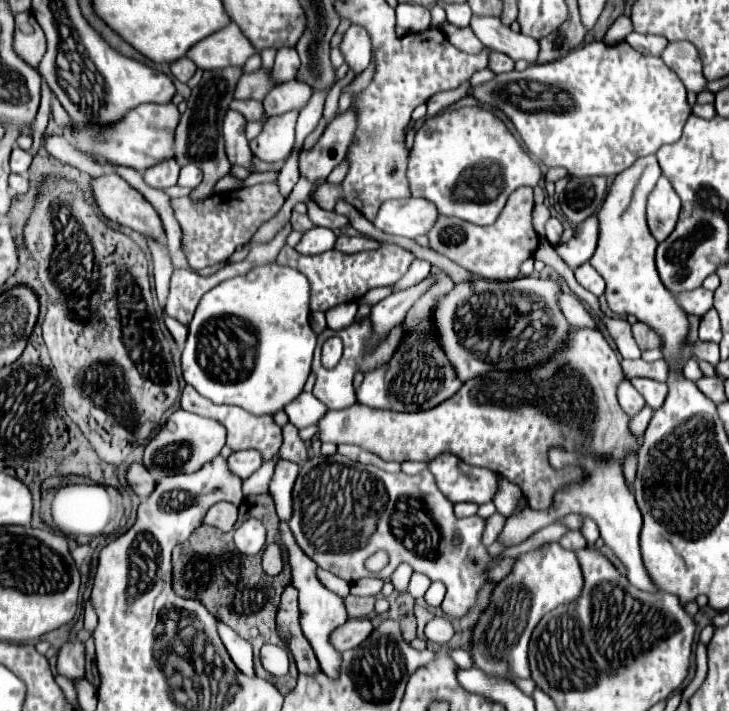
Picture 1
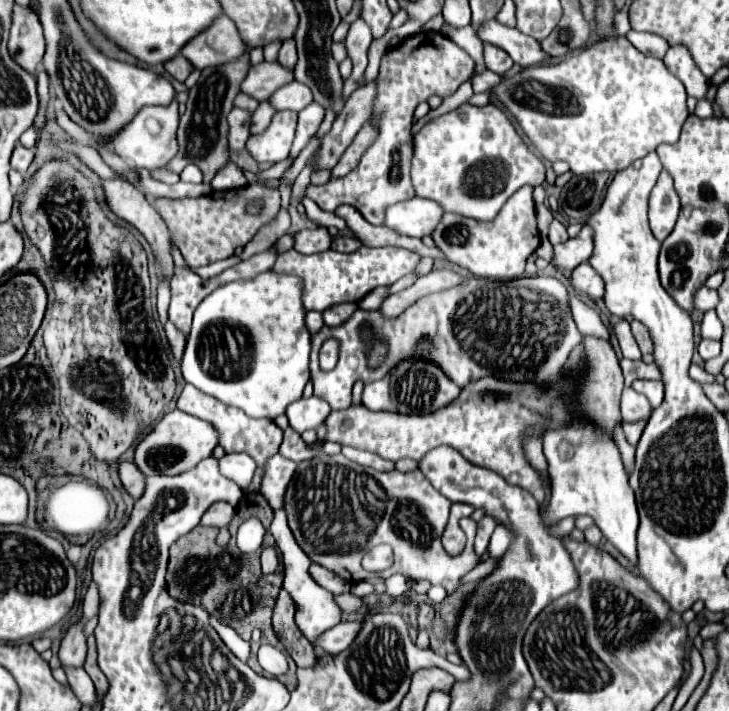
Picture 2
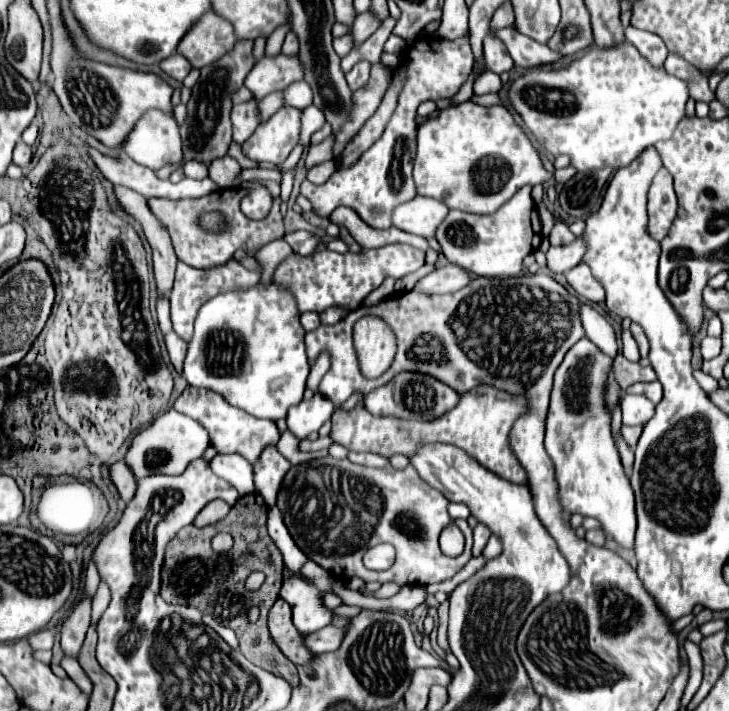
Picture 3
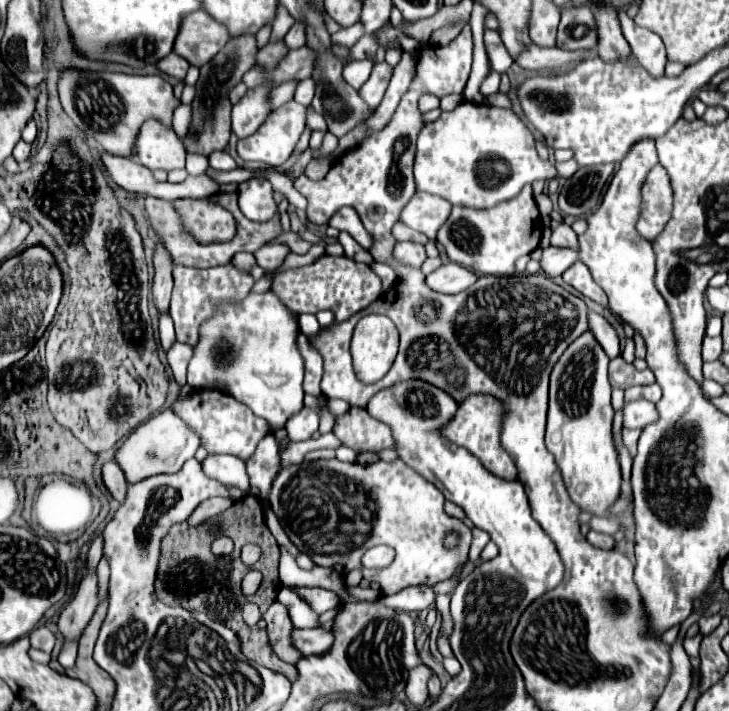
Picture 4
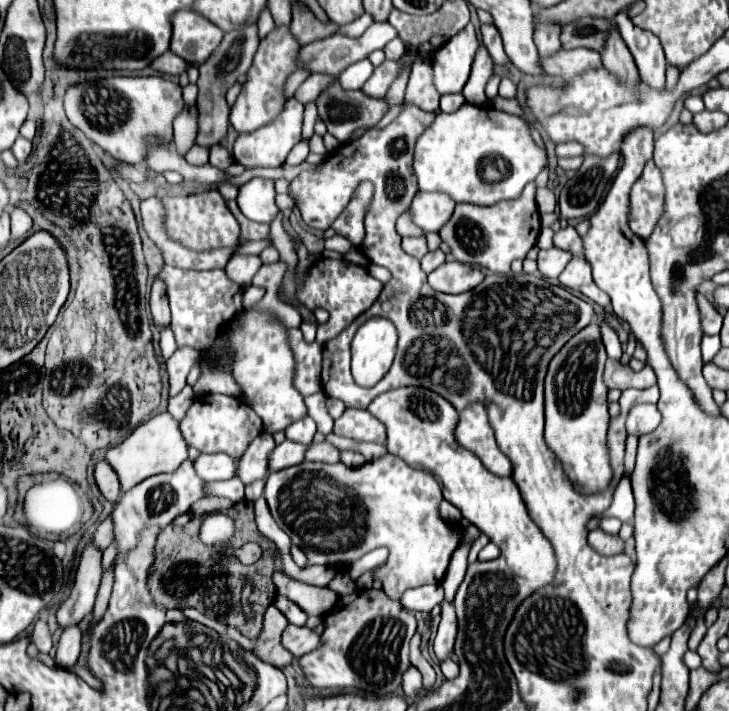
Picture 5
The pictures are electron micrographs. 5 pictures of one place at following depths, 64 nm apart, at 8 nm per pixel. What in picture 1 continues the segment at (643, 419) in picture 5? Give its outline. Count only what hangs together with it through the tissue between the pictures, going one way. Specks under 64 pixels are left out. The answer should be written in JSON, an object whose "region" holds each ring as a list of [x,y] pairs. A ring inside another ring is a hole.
{"region":[[[624,380],[624,382],[620,384],[620,388],[618,388],[618,402],[620,402],[622,410],[624,410],[630,418],[636,416],[636,414],[646,406],[642,394],[638,394],[636,388],[634,388],[628,380]]]}

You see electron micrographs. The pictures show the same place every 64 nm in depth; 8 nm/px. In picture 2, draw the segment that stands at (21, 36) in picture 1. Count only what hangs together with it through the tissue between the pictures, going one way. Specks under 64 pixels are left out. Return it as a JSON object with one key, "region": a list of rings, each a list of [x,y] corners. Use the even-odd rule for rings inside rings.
{"region":[[[18,4],[14,6],[8,52],[18,66],[36,76],[44,56],[44,36],[42,24],[34,10],[22,8]]]}

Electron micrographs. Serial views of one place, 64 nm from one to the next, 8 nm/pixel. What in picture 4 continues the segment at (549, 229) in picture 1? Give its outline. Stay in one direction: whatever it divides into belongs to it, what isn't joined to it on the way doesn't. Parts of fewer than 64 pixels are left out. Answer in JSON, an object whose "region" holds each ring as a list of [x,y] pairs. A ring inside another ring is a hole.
{"region":[[[560,222],[560,224],[554,228],[554,232],[552,232],[552,246],[576,248],[576,250],[578,250],[578,236],[576,236],[576,232],[574,232],[568,224]]]}

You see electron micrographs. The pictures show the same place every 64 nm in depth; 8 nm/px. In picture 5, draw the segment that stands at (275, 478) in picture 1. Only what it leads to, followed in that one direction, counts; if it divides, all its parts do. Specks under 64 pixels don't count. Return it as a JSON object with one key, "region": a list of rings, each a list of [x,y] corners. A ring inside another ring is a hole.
{"region":[[[262,432],[260,436],[256,436],[250,444],[250,448],[244,452],[244,456],[238,460],[238,468],[236,468],[236,476],[244,482],[250,484],[254,480],[266,478],[268,476],[268,454],[274,448],[274,438],[268,432]]]}

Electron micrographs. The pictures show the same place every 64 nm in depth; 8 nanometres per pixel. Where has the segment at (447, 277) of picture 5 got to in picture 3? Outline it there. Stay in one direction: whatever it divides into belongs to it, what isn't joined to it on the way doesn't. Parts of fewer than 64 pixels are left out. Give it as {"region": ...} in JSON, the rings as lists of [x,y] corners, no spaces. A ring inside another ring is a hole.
{"region":[[[448,264],[444,268],[436,268],[428,276],[424,276],[418,282],[418,290],[428,292],[428,294],[452,294],[452,292],[462,290],[470,282],[472,282],[470,272],[466,272],[464,268],[460,268],[456,264]]]}

